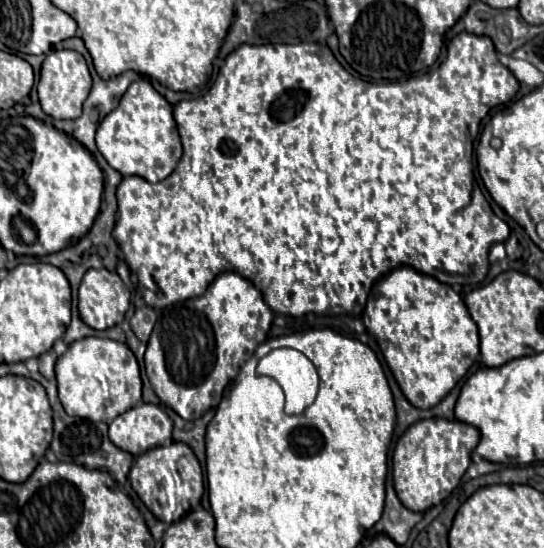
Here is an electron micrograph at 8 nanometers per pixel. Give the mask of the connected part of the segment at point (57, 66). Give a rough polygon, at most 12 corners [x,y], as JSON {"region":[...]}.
{"region":[[83,55],[45,57],[37,93],[49,117],[77,119],[91,89]]}

